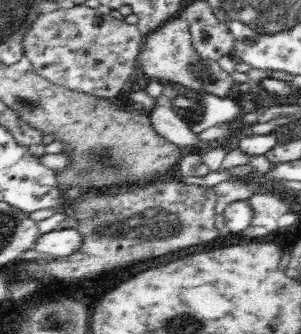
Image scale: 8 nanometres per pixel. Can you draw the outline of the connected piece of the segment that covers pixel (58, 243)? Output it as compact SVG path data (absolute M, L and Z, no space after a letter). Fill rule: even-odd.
M56 229L52 230L52 232L46 232L41 234L34 243L34 246L31 248L28 256L30 257L40 257L40 255L44 254L44 256L52 256L52 258L57 259L58 257L67 257L71 255L81 243L80 235L76 230L63 230Z

